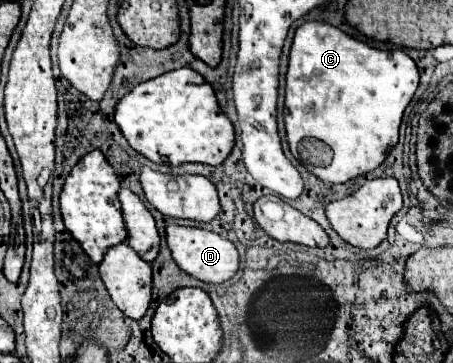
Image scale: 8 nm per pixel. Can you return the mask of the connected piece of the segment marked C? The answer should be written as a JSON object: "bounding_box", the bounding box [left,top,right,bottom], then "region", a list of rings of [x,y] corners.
{"bounding_box":[283,23,417,183],"region":[[[303,23],[293,37],[285,79],[283,121],[293,157],[329,183],[347,183],[377,169],[397,145],[403,111],[417,85],[417,65],[403,51],[369,47],[329,23]]]}

